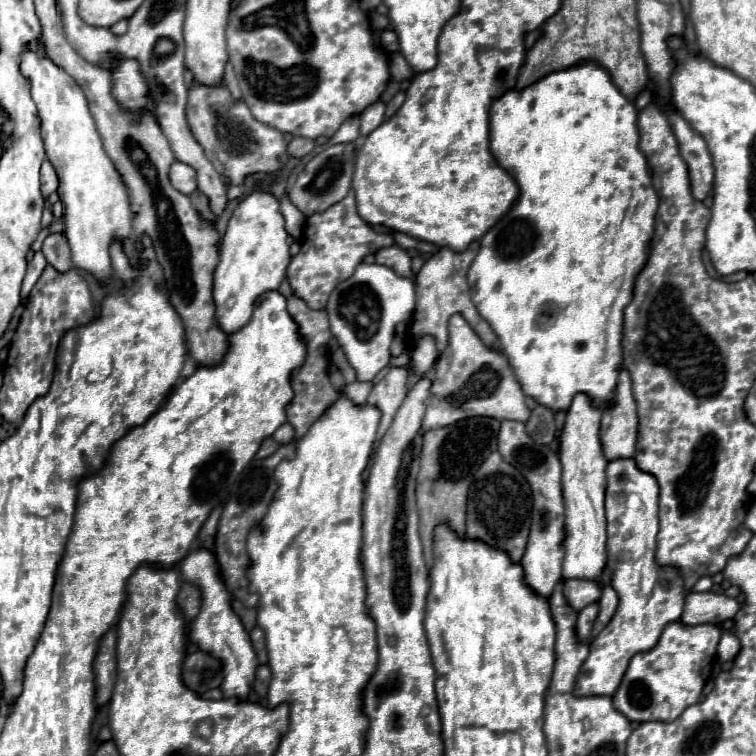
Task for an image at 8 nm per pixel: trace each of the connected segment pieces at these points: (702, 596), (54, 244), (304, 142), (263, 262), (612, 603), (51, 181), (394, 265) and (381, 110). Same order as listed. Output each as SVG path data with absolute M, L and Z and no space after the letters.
M687 593L685 609L681 621L685 625L699 625L699 623L723 623L737 615L741 601L719 595L719 593Z
M49 235L43 243L43 255L49 265L53 265L57 271L69 271L71 269L71 255L65 235Z
M293 137L291 141L289 141L289 155L291 157L303 157L303 155L307 155L307 153L311 153L315 149L315 141L311 141L311 139L303 139L303 137Z
M255 191L239 201L223 237L223 249L219 265L213 275L213 301L215 319L219 327L231 335L251 321L251 311L263 291L277 291L285 279L287 265L291 261L285 221L279 213L279 201L269 193Z
M607 585L607 589L603 591L603 595L601 595L601 599L599 599L599 615L597 615L597 619L595 619L591 639L593 639L597 633L603 631L603 627L611 621L615 609L617 609L617 593L615 593L613 587Z
M43 161L43 167L41 167L41 191L43 193L53 193L57 191L57 173L53 169L53 165L49 161Z
M391 245L391 247L385 247L385 249L379 249L375 253L375 259L379 265L385 265L385 267L391 267L397 275L403 275L403 277L413 277L413 271L411 271L411 257L407 255L405 249L401 249L399 245Z
M377 101L371 107L367 107L361 113L361 139L367 137L375 127L379 127L379 123L383 123L383 115L385 115L385 103Z

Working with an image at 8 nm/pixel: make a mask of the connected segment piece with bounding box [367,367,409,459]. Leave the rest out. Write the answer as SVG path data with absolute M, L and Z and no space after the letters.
M393 367L385 375L385 379L373 387L373 391L367 399L367 403L371 403L373 407L379 407L379 411L381 411L377 441L373 445L371 459L375 457L375 447L379 447L379 439L387 433L387 427L393 423L393 417L397 415L399 407L403 405L403 399L407 397L407 383L409 383L409 369Z

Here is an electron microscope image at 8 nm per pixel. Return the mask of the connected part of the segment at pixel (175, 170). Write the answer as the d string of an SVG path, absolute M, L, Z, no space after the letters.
M175 161L175 163L171 165L169 179L171 179L171 185L173 185L177 191L185 193L185 195L191 195L191 193L197 189L195 171L193 171L189 165L181 163L181 161Z

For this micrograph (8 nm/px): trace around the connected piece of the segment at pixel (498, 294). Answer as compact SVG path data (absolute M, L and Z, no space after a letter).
M583 61L563 71L553 71L535 81L533 85L517 91L509 89L493 101L491 111L491 153L497 163L513 175L519 185L519 197L513 207L481 237L481 249L471 263L467 281L471 287L471 299L477 305L481 317L491 325L499 337L501 349L507 355L517 381L525 395L537 399L537 403L551 407L553 411L567 409L575 393L587 393L595 405L605 405L615 393L617 375L621 369L621 337L623 337L623 309L633 297L633 281L641 271L649 255L649 239L653 237L653 223L659 205L659 197L653 189L647 157L639 151L639 129L635 103L625 97L611 81L611 75L597 61Z

